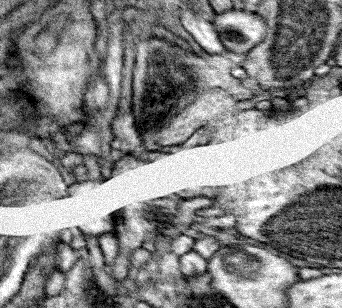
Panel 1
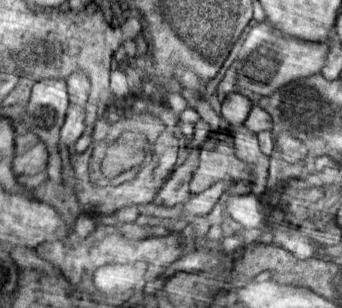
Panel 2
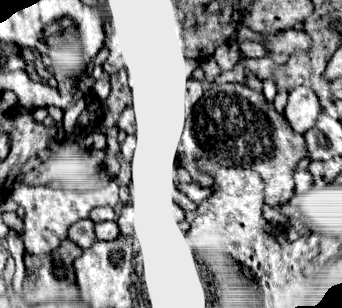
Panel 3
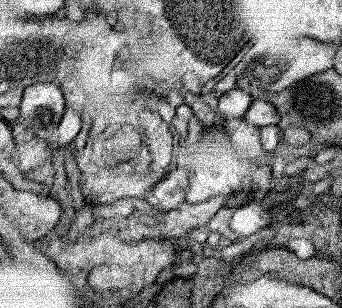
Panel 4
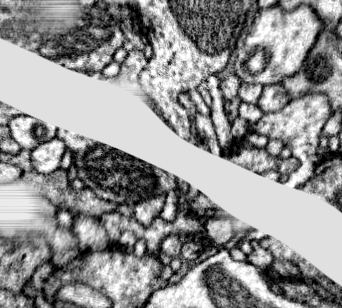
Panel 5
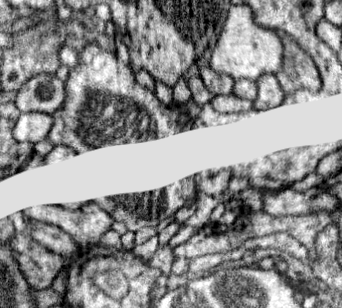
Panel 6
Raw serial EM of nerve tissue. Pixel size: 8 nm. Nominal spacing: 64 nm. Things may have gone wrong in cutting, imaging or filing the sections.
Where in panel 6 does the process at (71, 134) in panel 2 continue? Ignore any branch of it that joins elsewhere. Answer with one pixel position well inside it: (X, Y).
(32, 128)

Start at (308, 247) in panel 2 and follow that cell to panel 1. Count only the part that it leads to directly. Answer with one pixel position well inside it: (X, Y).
(54, 284)

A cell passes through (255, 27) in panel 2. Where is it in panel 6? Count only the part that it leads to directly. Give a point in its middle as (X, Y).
(246, 47)

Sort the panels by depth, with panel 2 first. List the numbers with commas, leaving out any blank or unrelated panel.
2, 4, 1, 5, 3, 6

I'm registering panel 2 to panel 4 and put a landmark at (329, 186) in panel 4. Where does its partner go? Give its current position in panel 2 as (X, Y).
(323, 194)

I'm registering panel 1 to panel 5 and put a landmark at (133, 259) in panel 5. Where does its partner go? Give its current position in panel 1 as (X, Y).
(81, 95)

